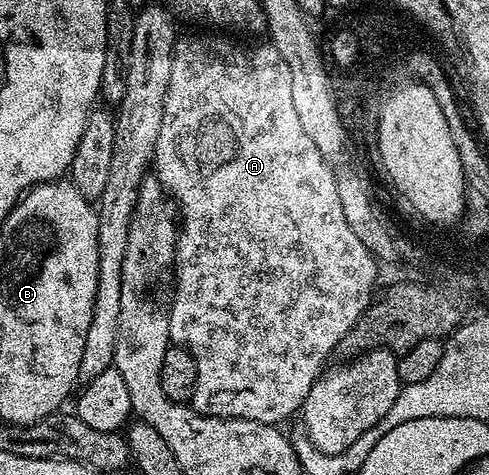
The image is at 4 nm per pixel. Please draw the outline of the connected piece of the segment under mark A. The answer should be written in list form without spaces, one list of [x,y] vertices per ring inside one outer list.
[[[197,33],[201,34],[193,34],[190,38],[178,37],[173,44],[171,84],[167,84],[167,96],[163,100],[163,120],[159,124],[159,136],[153,149],[155,177],[161,181],[179,207],[179,237],[175,259],[177,291],[173,294],[173,307],[170,305],[167,313],[170,343],[189,350],[191,356],[197,360],[191,405],[199,413],[214,414],[217,418],[249,419],[256,423],[278,425],[305,401],[301,406],[301,418],[305,421],[303,431],[311,444],[324,454],[342,453],[363,435],[363,432],[379,424],[383,416],[390,411],[403,385],[397,371],[398,355],[384,348],[367,350],[356,355],[346,366],[337,366],[334,370],[327,371],[314,384],[333,348],[335,350],[340,345],[372,303],[378,261],[360,242],[345,219],[337,193],[335,170],[325,163],[328,162],[326,155],[321,154],[319,148],[315,148],[314,141],[311,136],[307,136],[307,131],[299,121],[291,96],[291,68],[287,68],[287,60],[283,60],[283,56],[271,44],[249,46],[244,50],[243,47],[228,42],[225,39],[228,37],[208,38],[205,35],[208,33]]]

